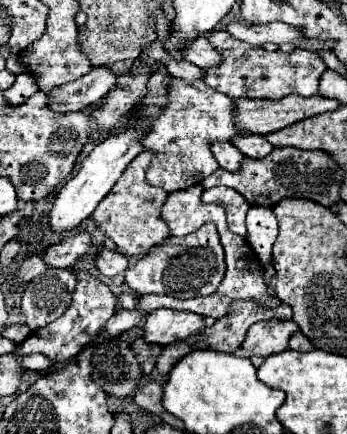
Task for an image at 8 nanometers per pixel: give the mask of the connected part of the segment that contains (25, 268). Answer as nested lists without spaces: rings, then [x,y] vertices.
[[[32,254],[22,262],[20,272],[16,274],[16,278],[20,282],[30,282],[32,278],[36,278],[38,274],[44,274],[44,270],[48,270],[48,264],[44,264],[44,258],[40,254]]]

